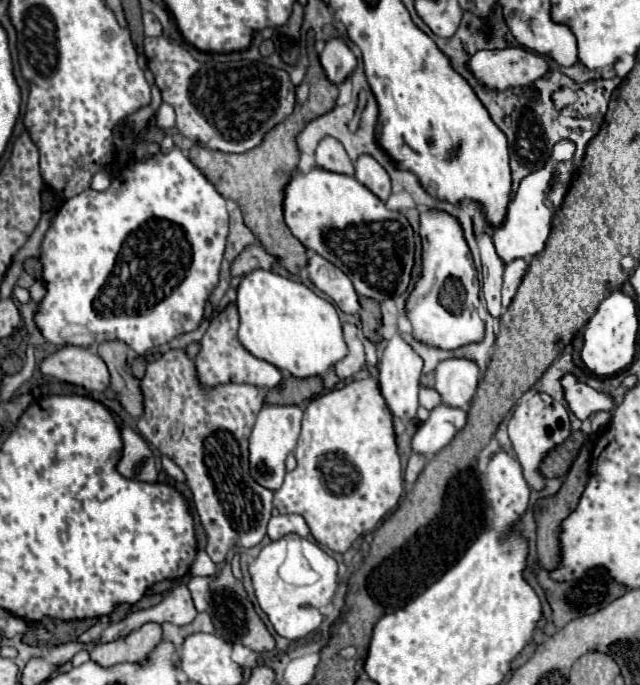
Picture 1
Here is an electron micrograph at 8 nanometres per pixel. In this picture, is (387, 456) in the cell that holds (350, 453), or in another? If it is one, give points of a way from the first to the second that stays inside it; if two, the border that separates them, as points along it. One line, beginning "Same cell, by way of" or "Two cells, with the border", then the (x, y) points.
Same cell, by way of (371, 462)

